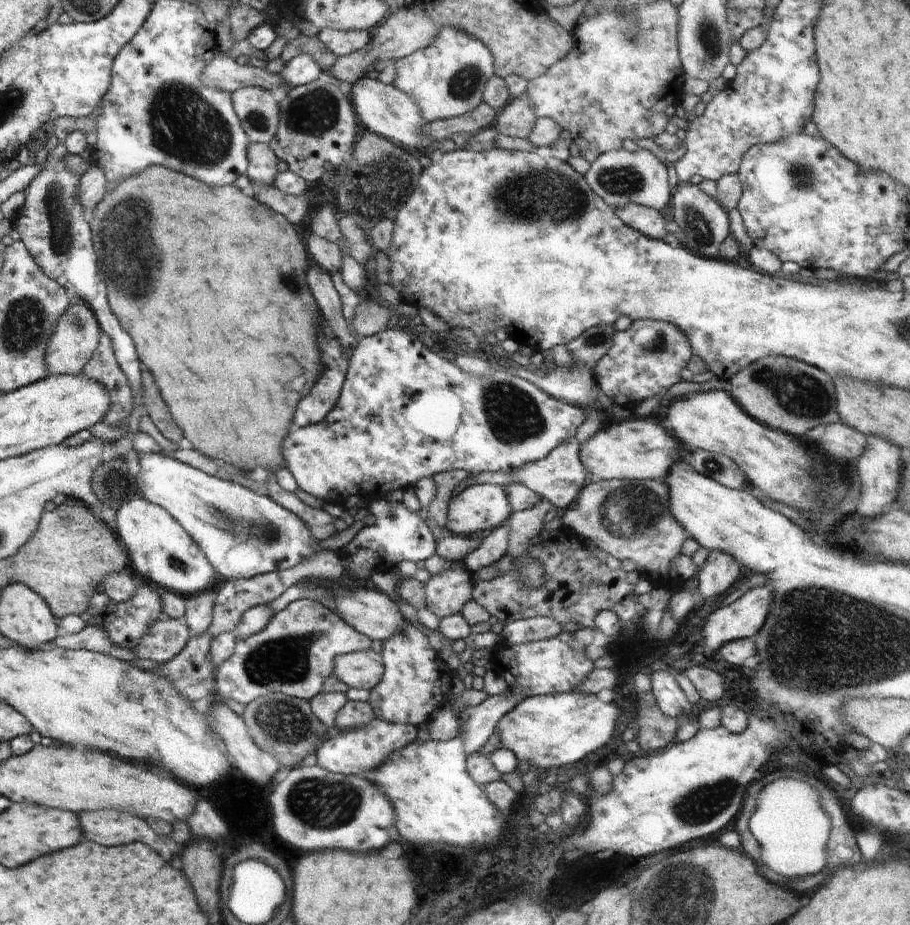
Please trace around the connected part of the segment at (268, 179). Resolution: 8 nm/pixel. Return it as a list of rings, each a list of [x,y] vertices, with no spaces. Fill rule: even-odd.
[[[249,142],[248,150],[248,168],[246,169],[246,176],[252,182],[252,186],[246,192],[250,192],[248,196],[254,196],[254,188],[258,186],[272,186],[274,178],[278,174],[277,156],[272,152],[269,144],[262,142]]]

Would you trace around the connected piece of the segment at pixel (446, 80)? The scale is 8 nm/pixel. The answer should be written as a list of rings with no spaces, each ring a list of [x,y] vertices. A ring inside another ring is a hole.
[[[442,26],[432,44],[420,48],[396,64],[397,76],[392,86],[416,100],[426,120],[443,121],[472,112],[483,101],[486,82],[494,75],[494,58],[488,46],[466,32]]]

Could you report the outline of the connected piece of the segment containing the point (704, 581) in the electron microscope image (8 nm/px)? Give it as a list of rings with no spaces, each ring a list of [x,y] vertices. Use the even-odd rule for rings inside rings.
[[[710,550],[698,574],[698,593],[701,599],[714,598],[737,586],[740,564],[726,552]]]

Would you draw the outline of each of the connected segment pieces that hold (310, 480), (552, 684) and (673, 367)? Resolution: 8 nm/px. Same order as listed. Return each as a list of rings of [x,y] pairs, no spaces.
[[[387,326],[372,336],[362,337],[357,342],[357,346],[348,361],[348,372],[342,385],[340,398],[336,402],[336,406],[326,414],[326,418],[316,422],[316,424],[296,428],[295,431],[290,428],[282,440],[280,452],[282,452],[282,460],[284,460],[283,466],[292,473],[299,488],[312,494],[312,496],[316,496],[316,498],[322,498],[326,503],[335,503],[343,507],[346,500],[354,494],[360,496],[362,500],[366,498],[370,502],[379,501],[391,492],[404,491],[408,486],[414,487],[421,478],[434,476],[434,474],[446,472],[446,470],[464,470],[470,476],[480,474],[480,472],[492,472],[492,474],[494,472],[510,472],[512,468],[520,468],[526,462],[536,462],[546,458],[556,446],[564,444],[564,440],[568,442],[572,436],[575,436],[576,430],[587,418],[586,412],[547,395],[536,385],[518,375],[510,375],[505,369],[497,368],[496,372],[490,374],[488,378],[478,378],[478,376],[466,372],[464,368],[460,368],[455,360],[444,358],[443,353],[430,351],[418,339],[417,334],[405,332],[402,328]]]
[[[558,637],[535,640],[526,644],[509,645],[498,641],[490,656],[490,667],[496,676],[504,678],[512,690],[520,690],[522,696],[549,696],[558,692],[572,692],[580,682],[588,677],[594,668],[593,661],[586,656],[584,649],[572,650],[568,643]]]
[[[652,319],[633,320],[627,330],[615,330],[610,350],[594,364],[594,380],[614,405],[633,409],[637,402],[652,398],[682,380],[680,372],[692,355],[686,334],[676,324]]]

